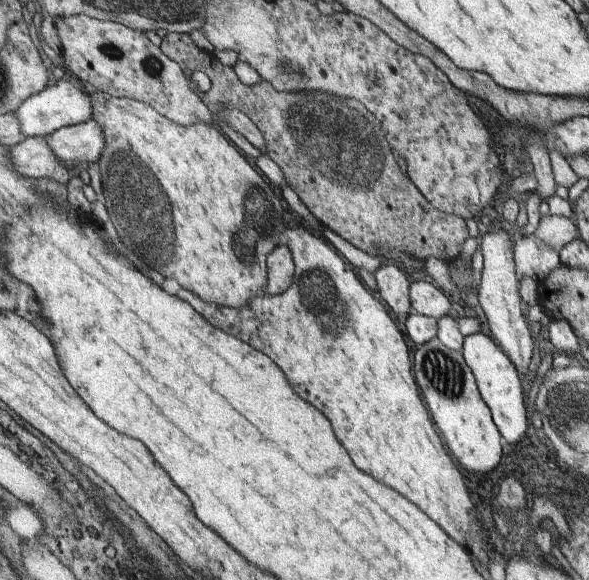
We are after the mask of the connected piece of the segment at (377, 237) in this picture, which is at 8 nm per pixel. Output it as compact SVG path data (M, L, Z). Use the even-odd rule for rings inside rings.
M167 32L167 34L161 38L160 48L167 54L167 57L170 57L173 61L175 61L181 67L183 74L187 77L187 81L189 81L189 87L199 95L199 98L207 105L207 108L211 111L213 115L222 112L225 108L234 108L235 110L239 110L243 112L245 115L251 118L251 121L255 122L255 125L264 133L264 137L266 139L266 151L271 160L273 160L284 173L286 179L286 185L291 187L295 193L299 196L299 199L302 199L302 202L308 207L309 211L318 219L318 221L327 228L333 230L337 235L343 237L352 243L355 247L358 247L361 251L364 251L366 254L375 256L377 255L379 249L381 249L383 244L387 244L389 247L394 248L394 237L393 233L397 231L397 235L399 235L398 239L400 240L398 245L402 250L405 250L407 254L411 254L416 258L421 259L421 262L425 261L429 256L438 257L441 261L446 263L451 263L451 261L455 260L462 253L462 245L464 241L469 237L469 232L467 231L467 225L465 224L465 220L462 217L459 217L455 214L448 214L445 212L440 212L438 209L435 209L433 205L431 205L425 196L417 189L417 186L413 183L413 180L408 176L408 174L403 173L399 168L399 164L397 164L397 159L395 159L395 151L389 145L386 133L383 132L382 125L380 121L363 105L363 102L356 100L355 98L349 98L347 96L340 96L331 92L326 92L323 90L300 90L299 93L283 93L280 92L279 89L275 89L275 86L268 81L261 80L258 84L254 86L248 86L246 83L241 83L238 78L238 74L235 73L235 70L232 67L227 67L223 65L222 62L218 60L213 53L206 52L202 50L193 40L193 38L189 34L177 34L176 32ZM195 71L203 71L207 77L209 77L211 83L213 83L213 93L211 93L211 99L207 97L208 93L200 91L197 89L196 85L192 82L191 78ZM387 199L393 199L395 203L395 217L403 217L403 221L395 221L395 225L387 225L387 220L390 219L389 211L385 211L383 207L385 205L381 205L383 201Z

